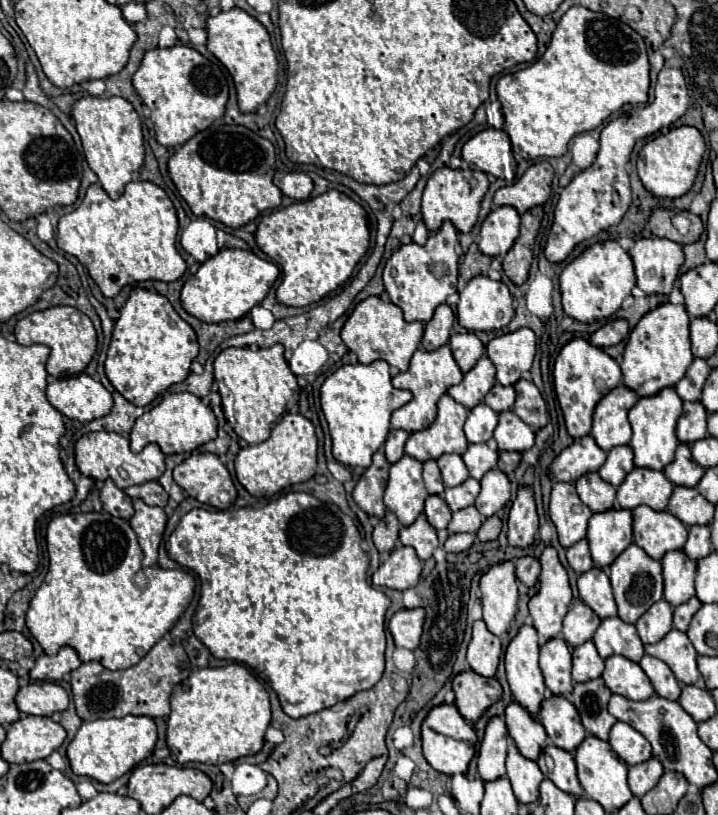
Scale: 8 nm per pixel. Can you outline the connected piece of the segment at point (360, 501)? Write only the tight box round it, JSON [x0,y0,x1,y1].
[354,451,390,519]

